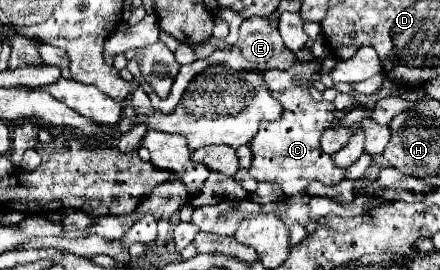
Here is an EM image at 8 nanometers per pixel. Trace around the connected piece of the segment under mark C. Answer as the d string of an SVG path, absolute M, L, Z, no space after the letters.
M295 62L289 70L265 70L263 78L269 86L269 92L283 108L282 116L274 122L261 122L257 136L251 140L253 164L251 176L257 182L273 182L281 188L285 200L290 201L290 207L285 213L284 223L291 226L298 223L306 226L309 223L309 201L307 194L309 182L317 180L323 184L337 184L345 178L343 170L337 168L329 154L321 150L321 134L327 124L335 121L333 112L336 110L331 102L318 101L309 94L311 76L319 74L319 62Z

